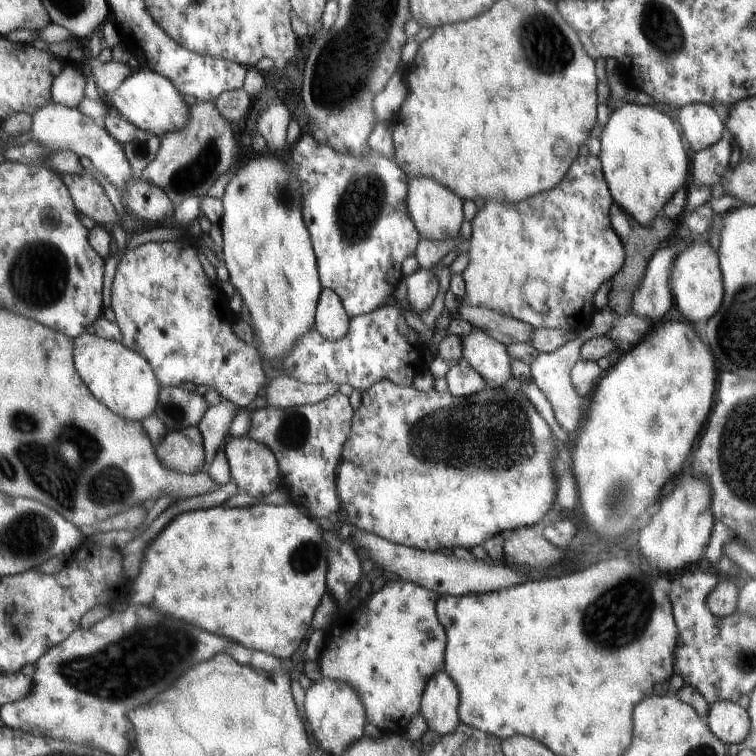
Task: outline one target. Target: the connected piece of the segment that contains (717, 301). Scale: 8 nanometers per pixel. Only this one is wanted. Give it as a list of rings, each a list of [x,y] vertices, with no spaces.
[[[694,243],[678,250],[670,275],[671,293],[678,310],[688,318],[688,322],[710,320],[718,312],[724,300],[721,266],[718,266],[718,256],[708,243]]]

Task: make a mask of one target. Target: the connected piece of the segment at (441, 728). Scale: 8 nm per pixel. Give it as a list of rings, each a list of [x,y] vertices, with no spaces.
[[[444,668],[425,686],[420,714],[425,718],[427,731],[436,734],[435,742],[444,735],[452,734],[462,723],[460,700],[460,690]]]

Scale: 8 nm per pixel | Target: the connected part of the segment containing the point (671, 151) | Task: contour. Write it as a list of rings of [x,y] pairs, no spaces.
[[[618,104],[616,108],[611,109],[608,122],[599,135],[601,149],[597,157],[601,159],[602,170],[614,200],[639,225],[651,225],[657,214],[663,212],[666,203],[688,178],[688,154],[682,136],[672,122],[672,116],[660,112],[660,109],[654,110],[650,105]]]

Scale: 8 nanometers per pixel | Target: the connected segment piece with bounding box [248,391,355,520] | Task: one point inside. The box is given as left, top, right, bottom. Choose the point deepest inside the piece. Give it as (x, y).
(307, 440)

